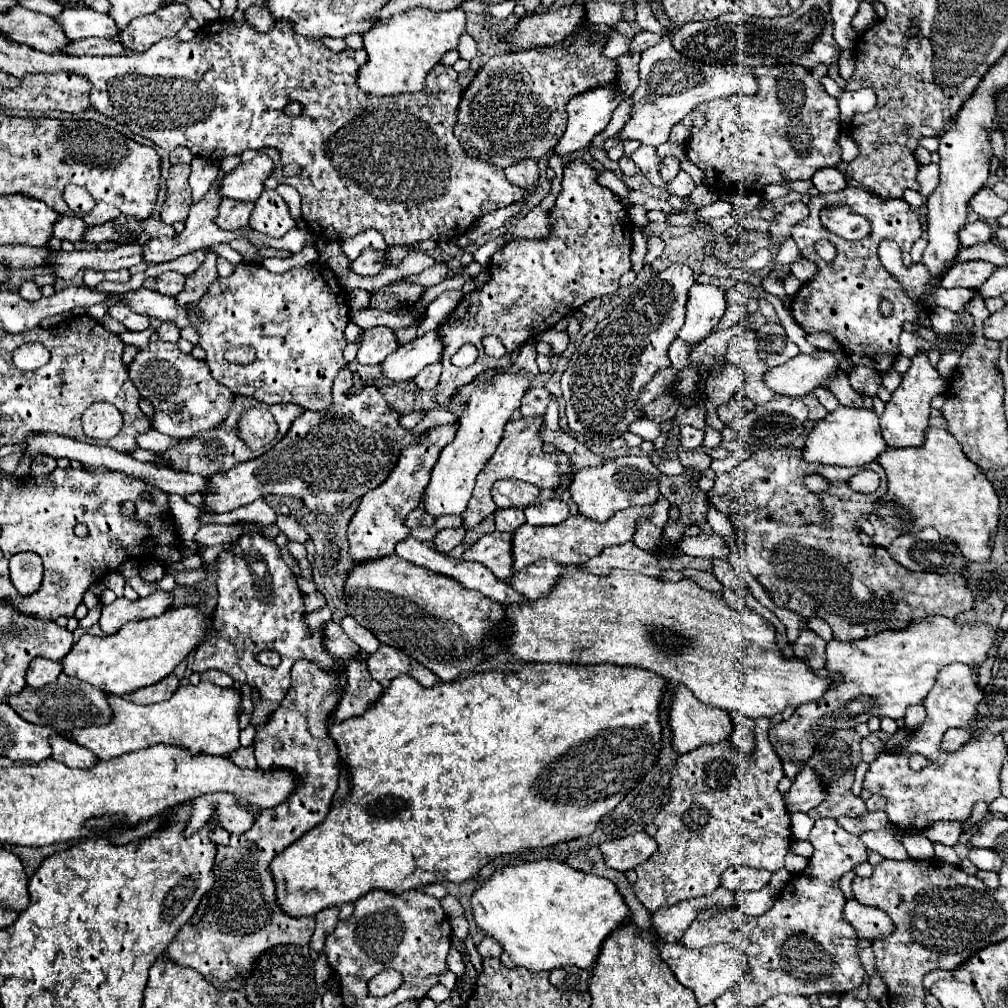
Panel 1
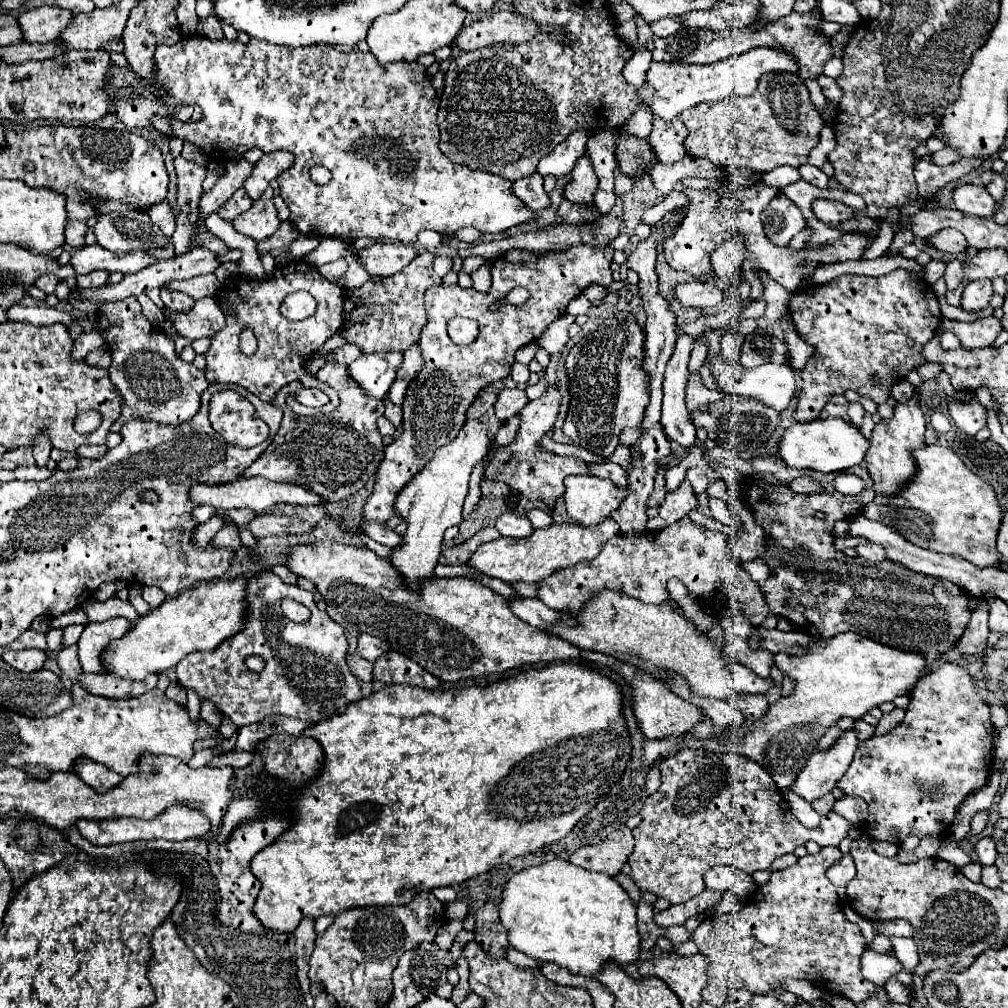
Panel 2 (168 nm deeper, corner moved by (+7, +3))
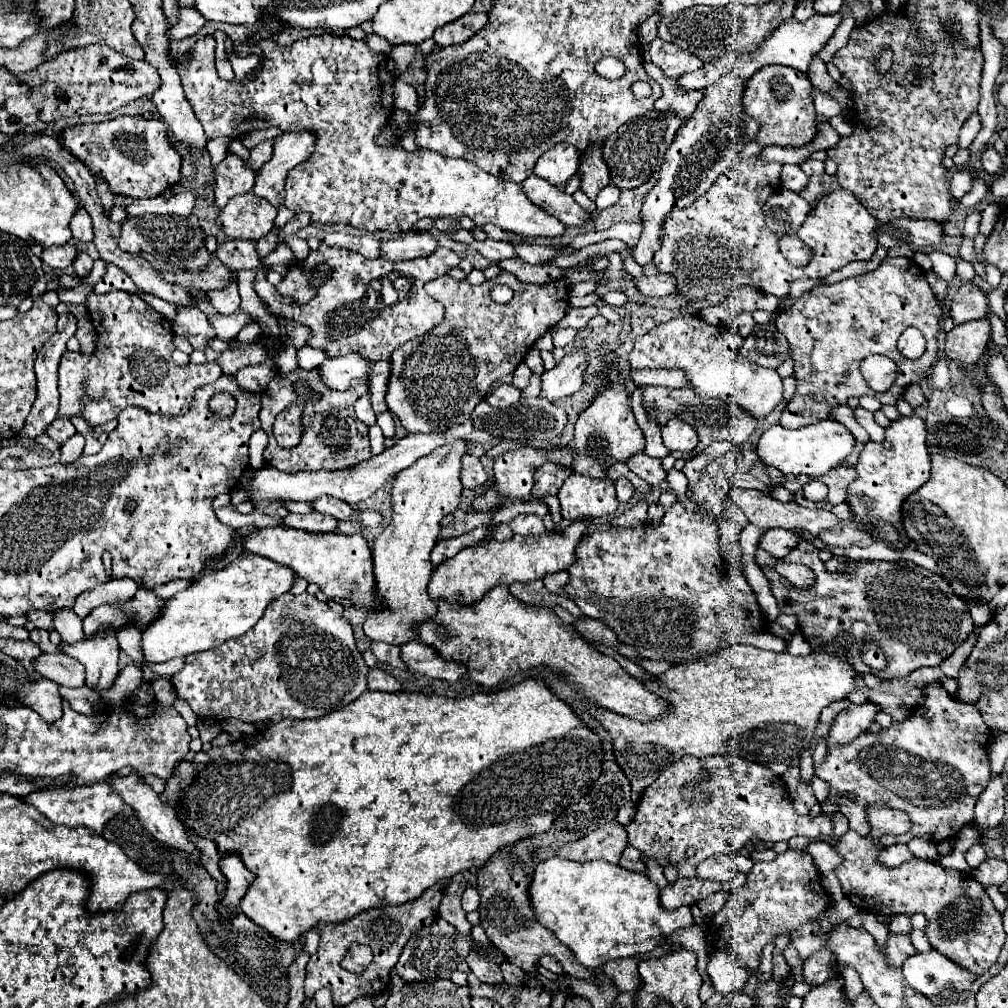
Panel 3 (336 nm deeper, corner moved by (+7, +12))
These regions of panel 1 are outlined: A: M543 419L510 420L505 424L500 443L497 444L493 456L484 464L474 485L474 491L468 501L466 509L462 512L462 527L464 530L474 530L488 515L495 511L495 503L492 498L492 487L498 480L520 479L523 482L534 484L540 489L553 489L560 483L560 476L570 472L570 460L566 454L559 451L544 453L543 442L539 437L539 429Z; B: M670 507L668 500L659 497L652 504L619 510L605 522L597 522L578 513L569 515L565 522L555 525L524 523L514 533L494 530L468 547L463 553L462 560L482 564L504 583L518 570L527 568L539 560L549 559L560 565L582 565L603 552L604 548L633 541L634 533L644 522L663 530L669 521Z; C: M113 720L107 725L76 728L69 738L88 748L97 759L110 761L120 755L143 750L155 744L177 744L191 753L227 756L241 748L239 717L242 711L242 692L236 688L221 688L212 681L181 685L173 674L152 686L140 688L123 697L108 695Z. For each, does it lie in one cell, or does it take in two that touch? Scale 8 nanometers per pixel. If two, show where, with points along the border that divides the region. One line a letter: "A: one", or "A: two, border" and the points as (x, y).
A: one
B: two, border (512, 533), (512, 568), (515, 571)
C: two, border (180, 684), (173, 694), (164, 701), (141, 704), (122, 697)

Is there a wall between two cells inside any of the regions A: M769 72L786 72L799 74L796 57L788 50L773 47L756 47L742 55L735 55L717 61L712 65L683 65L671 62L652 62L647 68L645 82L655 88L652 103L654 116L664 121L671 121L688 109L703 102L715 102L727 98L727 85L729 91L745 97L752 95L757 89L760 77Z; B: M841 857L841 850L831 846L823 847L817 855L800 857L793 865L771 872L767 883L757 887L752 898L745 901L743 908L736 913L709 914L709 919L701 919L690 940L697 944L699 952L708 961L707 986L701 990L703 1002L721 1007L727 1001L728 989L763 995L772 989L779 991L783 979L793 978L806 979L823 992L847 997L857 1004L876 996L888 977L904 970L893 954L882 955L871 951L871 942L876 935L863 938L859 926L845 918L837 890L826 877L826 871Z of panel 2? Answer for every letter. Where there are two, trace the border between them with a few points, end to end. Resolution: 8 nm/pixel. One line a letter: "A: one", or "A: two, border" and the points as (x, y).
A: one
B: two, border (865, 939), (865, 948), (860, 956), (860, 971), (879, 989)

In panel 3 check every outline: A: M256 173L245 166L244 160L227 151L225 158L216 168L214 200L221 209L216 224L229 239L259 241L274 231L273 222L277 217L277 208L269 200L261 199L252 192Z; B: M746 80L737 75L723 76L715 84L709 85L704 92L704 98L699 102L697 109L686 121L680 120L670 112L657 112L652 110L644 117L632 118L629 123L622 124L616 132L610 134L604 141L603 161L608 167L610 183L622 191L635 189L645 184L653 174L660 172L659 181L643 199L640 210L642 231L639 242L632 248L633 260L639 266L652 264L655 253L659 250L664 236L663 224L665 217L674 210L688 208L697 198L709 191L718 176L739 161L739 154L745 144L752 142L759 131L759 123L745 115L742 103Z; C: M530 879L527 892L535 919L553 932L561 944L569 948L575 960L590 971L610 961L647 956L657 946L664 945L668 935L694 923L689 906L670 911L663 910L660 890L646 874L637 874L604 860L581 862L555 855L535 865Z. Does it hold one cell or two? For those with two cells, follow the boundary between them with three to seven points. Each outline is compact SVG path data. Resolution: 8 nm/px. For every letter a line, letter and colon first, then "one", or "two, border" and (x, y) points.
A: two, border (251, 191), (235, 195), (221, 209)
B: two, border (683, 122), (666, 150), (664, 160), (660, 165), (660, 171)
C: one

